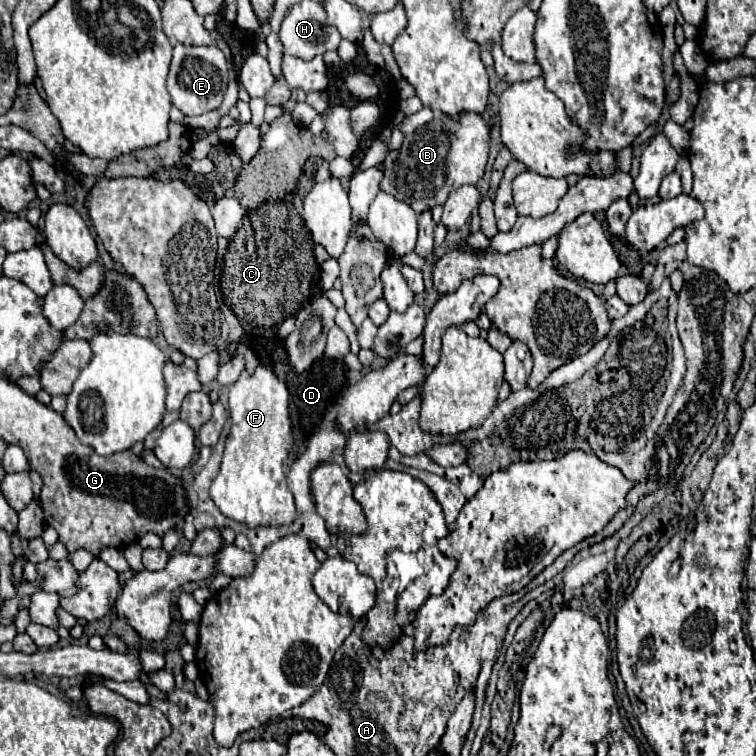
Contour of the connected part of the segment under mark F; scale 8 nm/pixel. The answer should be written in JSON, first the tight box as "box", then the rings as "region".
{"box":[211,366,295,528],"region":[[[259,366],[253,376],[243,372],[231,386],[229,412],[233,426],[225,442],[221,470],[211,484],[211,500],[227,518],[247,528],[291,524],[295,504],[287,486],[287,472],[293,434],[287,386],[267,366]]]}

